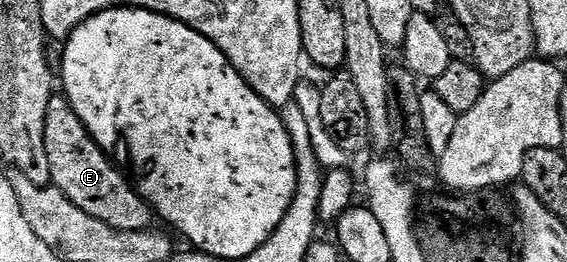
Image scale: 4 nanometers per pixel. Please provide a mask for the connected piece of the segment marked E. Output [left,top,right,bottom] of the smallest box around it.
[44,94,152,232]

